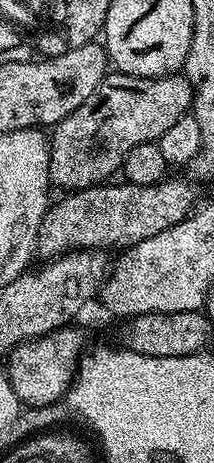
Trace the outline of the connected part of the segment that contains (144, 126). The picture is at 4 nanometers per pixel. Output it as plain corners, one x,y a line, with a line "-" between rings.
120,72
106,73
105,79
75,108
63,121
52,127
49,138
49,180
54,187
62,186
62,191
72,192
88,186
100,186
112,179
121,169
121,161
135,148
135,144
156,142
184,114
193,109
193,89
184,73
167,74
164,78
140,78

